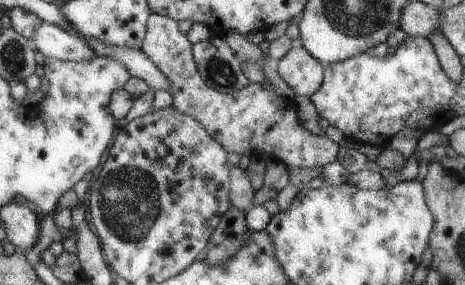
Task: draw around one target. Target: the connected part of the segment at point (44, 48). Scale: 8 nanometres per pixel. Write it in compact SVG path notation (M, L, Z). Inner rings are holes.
M41 21L37 28L33 28L31 39L34 50L44 58L53 60L85 62L95 57L93 50L85 44L83 38L72 35L57 25Z

